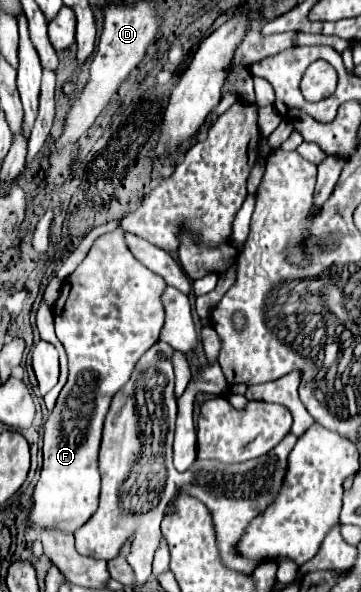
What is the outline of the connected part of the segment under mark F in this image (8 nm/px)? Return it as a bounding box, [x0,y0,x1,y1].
[30,228,166,532]

